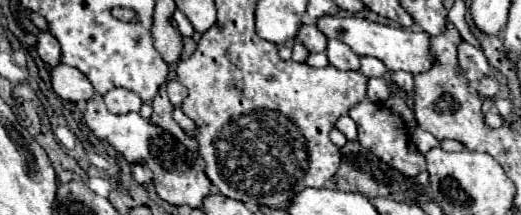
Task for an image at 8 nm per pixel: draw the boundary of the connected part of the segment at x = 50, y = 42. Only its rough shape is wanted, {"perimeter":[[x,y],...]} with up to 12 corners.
{"perimeter":[[39,32],[37,52],[51,68],[61,62],[61,48],[53,34]]}

